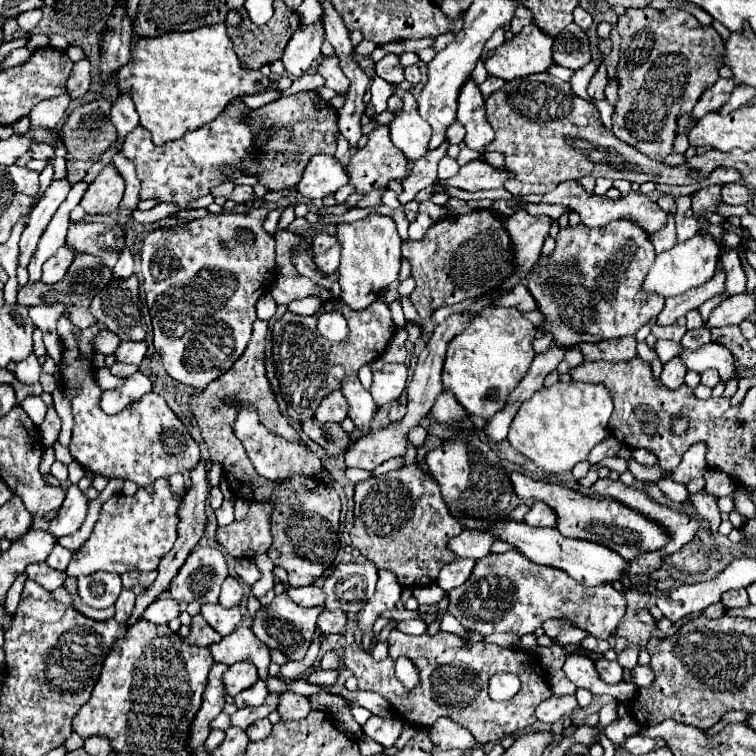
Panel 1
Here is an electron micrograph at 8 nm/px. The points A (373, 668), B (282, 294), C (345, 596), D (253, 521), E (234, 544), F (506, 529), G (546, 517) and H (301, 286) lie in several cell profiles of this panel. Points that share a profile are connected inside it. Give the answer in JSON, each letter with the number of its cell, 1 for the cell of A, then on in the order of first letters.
{"A":1,"B":2,"C":3,"D":4,"E":4,"F":5,"G":6,"H":2}

